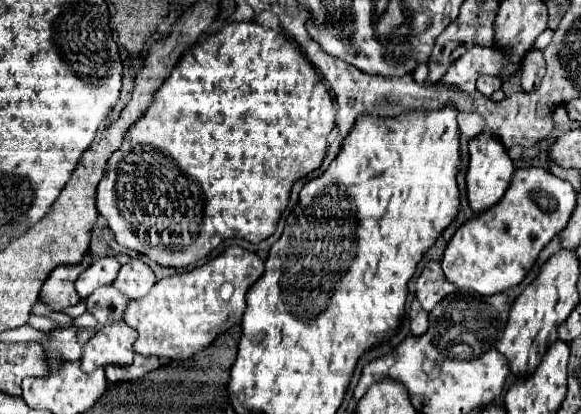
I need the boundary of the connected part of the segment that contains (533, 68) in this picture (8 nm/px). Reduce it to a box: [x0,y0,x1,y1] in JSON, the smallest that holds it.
[520,50,546,92]

